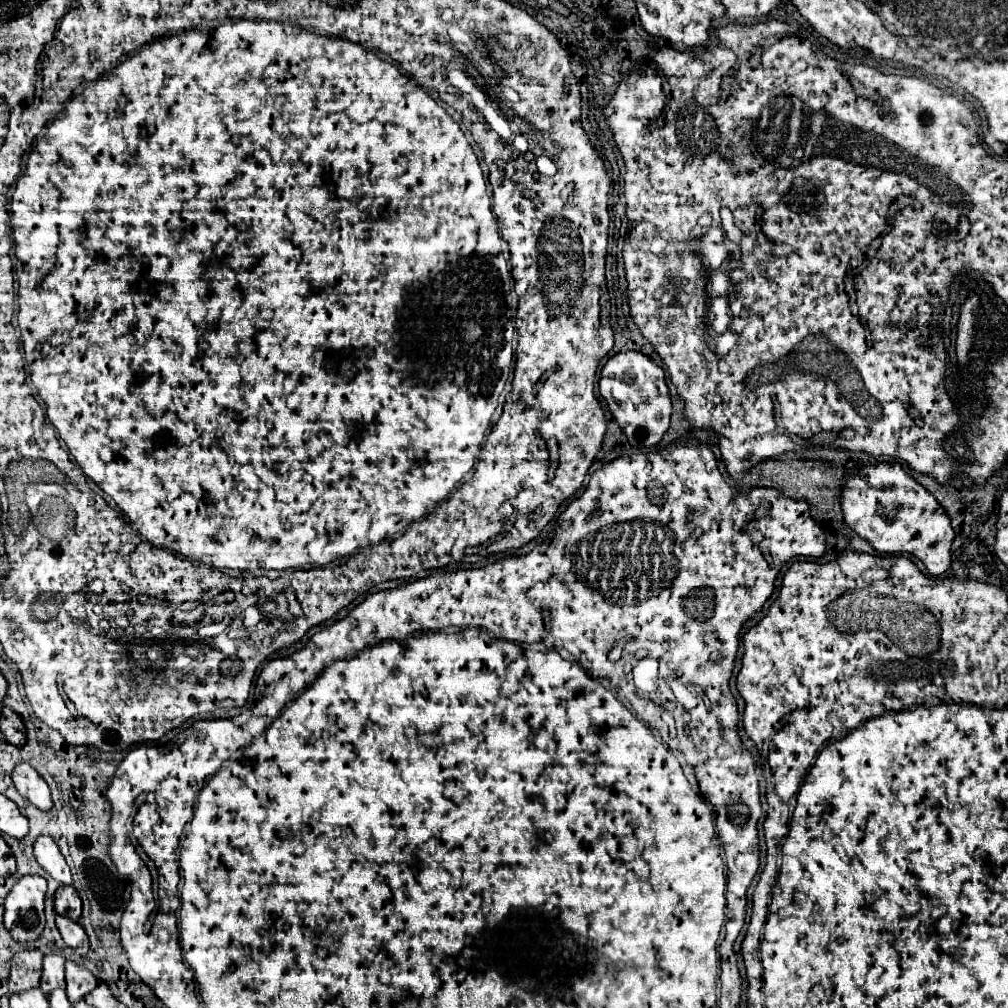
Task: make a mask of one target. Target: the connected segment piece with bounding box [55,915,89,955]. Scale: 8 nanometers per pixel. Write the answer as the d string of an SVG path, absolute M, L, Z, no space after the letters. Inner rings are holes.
M61 915L55 917L55 923L57 923L57 929L67 947L75 949L79 955L85 955L89 951L89 939L87 939L87 933L81 927L81 923L77 923L69 917L61 917Z

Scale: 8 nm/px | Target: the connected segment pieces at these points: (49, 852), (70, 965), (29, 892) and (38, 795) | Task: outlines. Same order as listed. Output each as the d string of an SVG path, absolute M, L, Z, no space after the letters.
M39 835L33 843L33 851L35 851L35 859L37 863L61 885L71 885L71 871L69 865L65 861L65 857L61 855L57 843L53 841L53 837L49 835Z
M69 959L65 961L65 981L67 981L65 993L71 1003L77 1003L79 999L83 999L97 985L97 977L89 969L85 969Z
M27 875L21 877L15 887L9 891L7 901L5 901L5 927L13 935L15 941L35 941L45 927L45 913L43 913L43 901L45 901L45 891L47 891L47 881L37 875Z
M17 763L11 777L13 777L13 783L15 783L17 791L27 801L31 801L35 807L39 807L43 811L49 811L53 807L49 785L29 763Z

